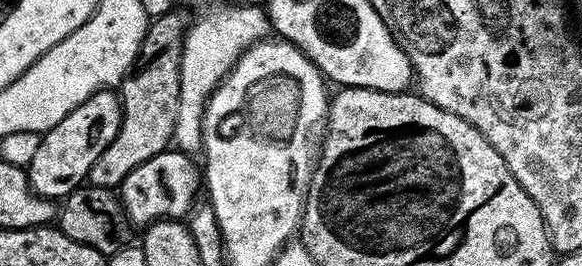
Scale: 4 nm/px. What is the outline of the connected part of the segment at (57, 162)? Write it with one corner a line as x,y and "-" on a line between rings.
112,88
99,89
91,94
85,102
71,115
59,119
55,127
40,134
37,150
27,164
29,185
33,192
41,197
64,199
83,185
88,178
95,159
111,147
115,135
119,135
121,126
121,98

